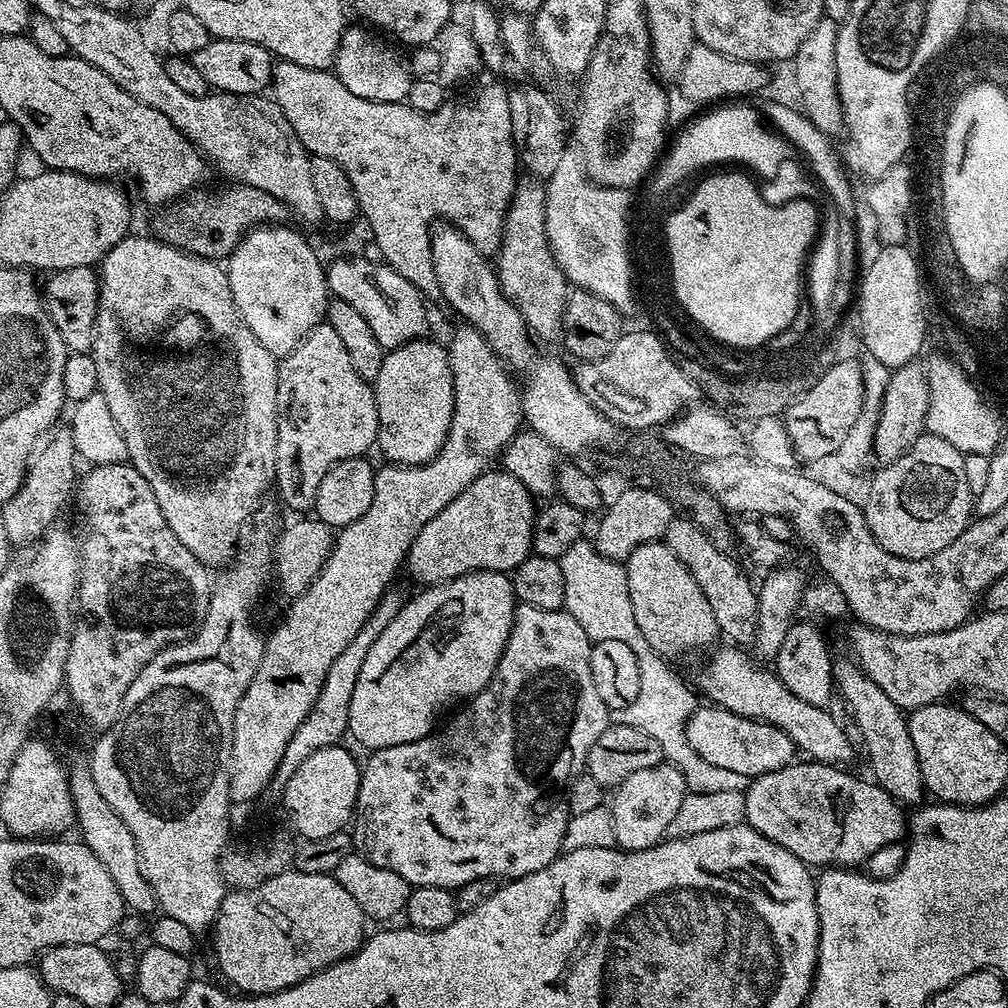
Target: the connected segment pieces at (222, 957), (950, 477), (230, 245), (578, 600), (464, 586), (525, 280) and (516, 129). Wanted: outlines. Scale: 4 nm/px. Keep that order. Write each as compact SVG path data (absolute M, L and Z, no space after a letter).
M277 871L256 887L229 891L218 910L216 921L212 923L212 956L221 974L233 984L231 987L241 993L265 996L286 990L323 968L353 956L366 939L366 917L362 906L354 902L347 890L342 890L335 875L287 871Z
M931 434L920 435L909 449L896 460L889 460L872 480L868 497L862 500L866 526L870 534L890 554L898 558L930 558L938 550L946 550L962 530L966 530L974 516L974 497L970 486L966 486L965 453L959 452L950 442Z
M237 183L232 187L236 188L224 188L217 195L212 192L204 195L198 190L157 211L160 213L153 218L151 229L155 239L173 244L183 252L220 262L232 255L251 229L266 224L284 224L289 219L287 206L274 198L274 194L266 194L266 190L258 190L249 184Z
M584 538L568 547L559 562L565 579L564 610L586 631L592 643L623 642L634 652L638 661L638 695L629 706L611 709L608 714L609 723L632 726L654 738L662 746L664 760L675 765L682 774L689 793L713 794L731 790L746 792L751 777L703 761L686 738L685 727L696 711L698 701L693 692L666 666L668 664L665 659L651 648L640 631L632 612L625 567L619 561L601 555L595 545Z
M468 572L445 584L425 587L413 600L405 599L394 622L378 634L370 654L366 654L366 662L362 662L354 698L350 698L350 736L367 750L402 746L433 731L436 719L447 708L455 709L477 696L490 682L502 658L517 603L512 577L502 572Z
M521 183L517 187L516 195L513 196L511 204L508 205L508 212L504 216L504 239L500 241L500 251L494 256L496 276L500 280L500 289L504 292L504 297L515 303L522 318L528 323L529 329L541 341L543 341L542 339L548 340L551 336L559 337L561 335L564 299L570 291L569 282L558 266L546 238L545 193L545 189L541 185L539 188L536 184Z
M520 84L517 88L514 88L514 86L509 87L508 97L510 98L510 130L512 131L512 141L516 144L519 163L523 167L525 164L534 175L541 176L541 178L552 176L554 170L558 170L558 162L562 162L562 158L566 154L566 148L564 148L566 116L564 120L559 106L542 89L535 88L532 84Z

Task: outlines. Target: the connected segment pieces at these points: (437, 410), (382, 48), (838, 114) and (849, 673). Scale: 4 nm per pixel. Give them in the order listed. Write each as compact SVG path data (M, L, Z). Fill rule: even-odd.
M429 338L410 340L407 344L385 351L382 370L374 381L378 430L376 444L388 464L425 464L442 450L448 437L454 414L454 378L450 370L448 349L443 343L435 344Z
M358 25L347 27L339 40L333 71L350 94L376 102L403 103L414 79L407 61L403 60L386 44L385 39Z
M821 17L792 59L800 110L820 132L829 136L835 136L839 131L841 133L844 128L844 112L837 93L836 46L839 25L834 20Z
M837 655L833 659L832 683L835 691L839 695L840 692L844 695L844 700L852 711L852 720L860 731L859 743L862 745L863 755L864 752L868 755L868 764L872 767L871 779L901 805L919 805L925 799L923 796L926 796L926 789L922 778L922 766L918 766L918 753L914 750L914 742L910 742L905 709L890 702L886 690L882 690L882 686L878 686L878 682L874 682L874 678L870 678L855 659L845 656Z

